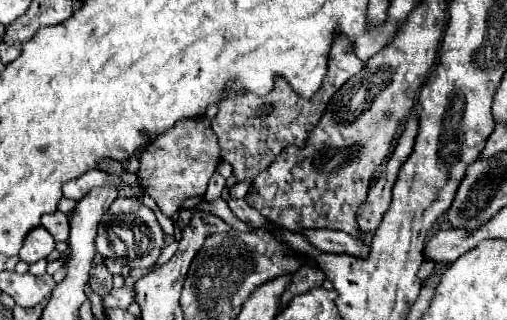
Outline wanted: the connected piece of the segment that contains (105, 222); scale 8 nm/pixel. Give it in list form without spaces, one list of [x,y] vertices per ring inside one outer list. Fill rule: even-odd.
[[[118,197],[110,209],[104,213],[100,225],[98,225],[98,237],[96,237],[96,251],[104,259],[116,259],[126,267],[132,269],[144,269],[158,261],[162,247],[164,247],[164,231],[160,223],[156,221],[156,215],[138,199],[130,197]]]

